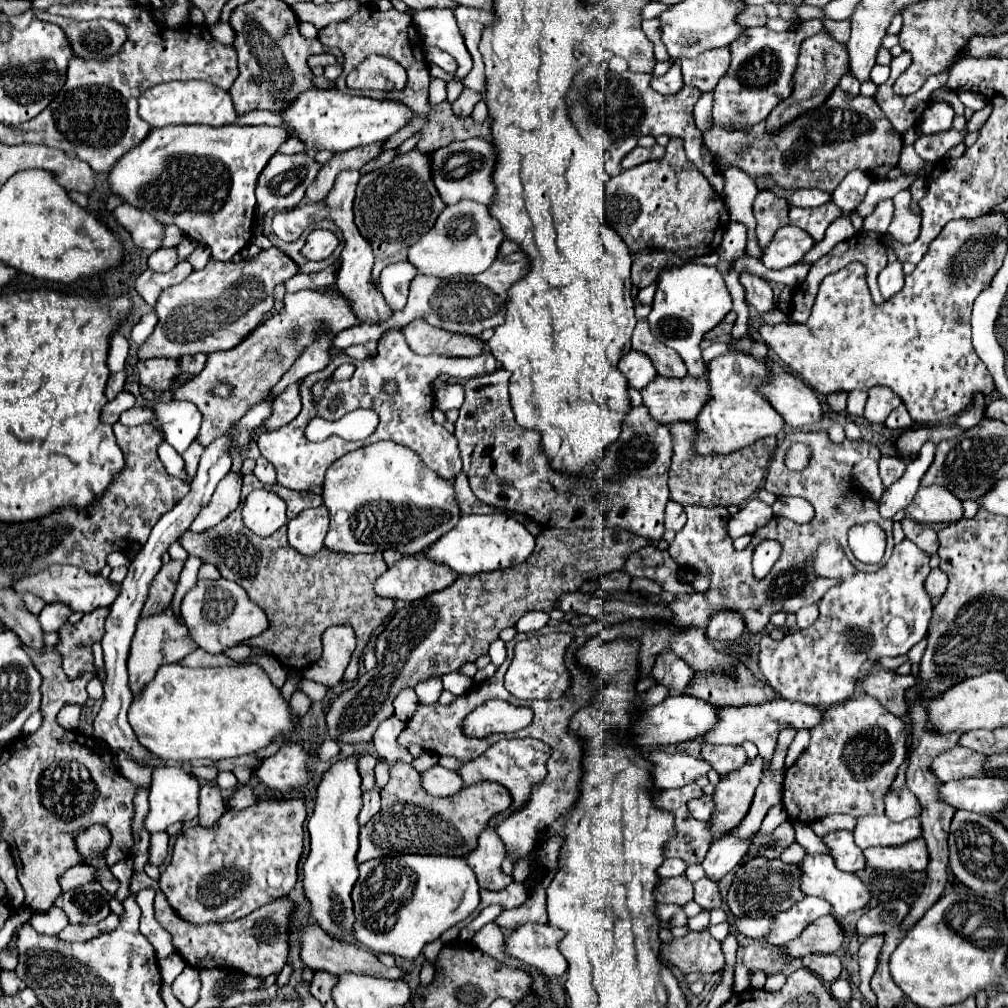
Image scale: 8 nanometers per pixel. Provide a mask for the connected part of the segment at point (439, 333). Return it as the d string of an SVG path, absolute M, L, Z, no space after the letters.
M412 321L402 329L410 349L420 355L438 353L450 357L476 357L484 353L486 343L480 337L466 333L450 333L440 327L432 327L426 321Z

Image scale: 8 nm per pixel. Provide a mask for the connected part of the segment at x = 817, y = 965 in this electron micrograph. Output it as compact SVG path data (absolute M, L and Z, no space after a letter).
M806 955L804 965L816 975L820 975L826 983L836 981L842 971L842 963L836 955Z

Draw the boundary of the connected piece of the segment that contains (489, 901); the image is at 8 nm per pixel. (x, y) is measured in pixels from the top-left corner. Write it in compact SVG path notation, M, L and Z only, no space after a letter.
M513 881L506 889L502 889L502 891L486 891L486 889L482 889L480 897L482 899L480 899L480 905L476 907L476 915L482 909L490 907L490 905L500 905L504 909L520 906L520 903L526 901L528 895L524 884Z

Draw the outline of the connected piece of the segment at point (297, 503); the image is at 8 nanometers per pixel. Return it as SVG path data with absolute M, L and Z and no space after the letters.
M278 483L272 489L274 489L276 495L280 495L286 501L286 505L288 505L288 511L286 511L288 519L296 517L300 513L300 507L306 507L306 501L310 501L310 499L322 499L320 495L314 495L314 493L298 493L294 489L284 489Z

